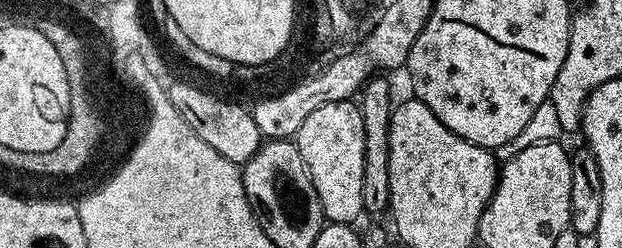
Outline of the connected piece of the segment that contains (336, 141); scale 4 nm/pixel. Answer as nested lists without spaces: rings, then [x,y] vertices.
[[[334,101],[322,105],[322,109],[314,109],[306,121],[296,130],[294,136],[296,148],[300,151],[302,161],[308,170],[310,181],[318,193],[318,201],[324,210],[324,217],[330,223],[355,224],[359,215],[365,214],[362,201],[362,165],[364,164],[364,122],[359,106],[352,101]]]

